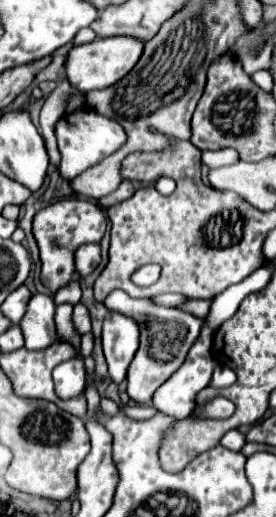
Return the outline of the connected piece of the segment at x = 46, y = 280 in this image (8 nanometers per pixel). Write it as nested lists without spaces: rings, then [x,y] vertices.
[[[77,196],[74,199],[63,198],[48,205],[48,207],[44,207],[42,211],[38,211],[34,217],[34,237],[36,237],[38,247],[40,247],[40,259],[42,259],[40,279],[42,279],[42,283],[52,293],[56,293],[62,285],[66,285],[75,272],[74,253],[76,249],[84,243],[100,243],[104,237],[104,231],[106,231],[106,209],[100,203],[88,201],[88,199]]]

